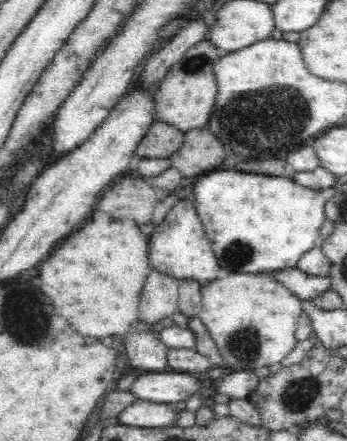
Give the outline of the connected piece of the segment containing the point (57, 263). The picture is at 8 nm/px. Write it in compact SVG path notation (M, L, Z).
M112 220L108 224L104 222L84 222L84 226L80 230L74 229L72 234L68 234L56 248L54 252L40 262L40 280L42 280L42 292L48 296L48 300L54 304L54 308L60 312L60 316L64 316L68 320L68 324L72 324L80 334L88 334L88 336L94 336L94 338L104 338L108 334L124 334L128 332L128 328L137 321L139 310L139 296L143 289L144 282L146 282L146 276L150 270L149 256L148 256L148 239L144 238L142 231L140 231L139 225L134 223L134 220Z

